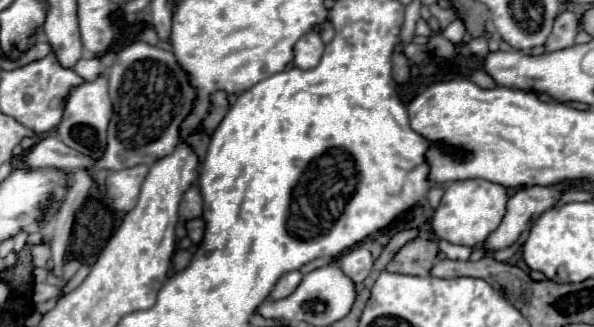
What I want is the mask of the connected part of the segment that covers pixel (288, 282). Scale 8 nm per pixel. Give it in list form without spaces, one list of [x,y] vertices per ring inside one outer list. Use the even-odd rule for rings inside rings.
[[[290,271],[290,273],[282,275],[282,277],[280,277],[280,281],[276,283],[276,287],[272,289],[270,297],[272,297],[272,299],[288,297],[288,295],[298,287],[298,283],[300,283],[300,281],[302,281],[302,273],[300,273],[300,271]]]

